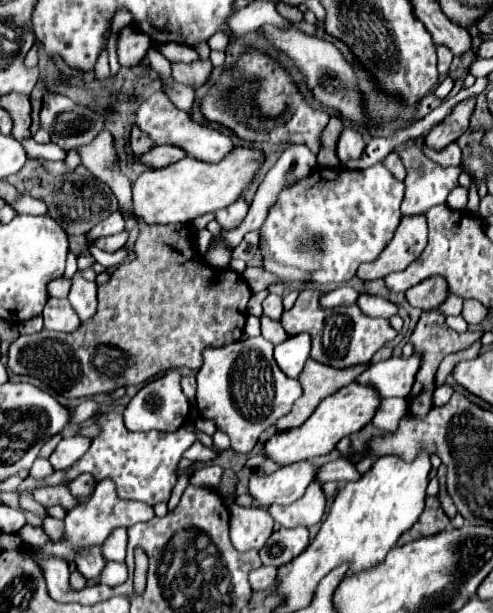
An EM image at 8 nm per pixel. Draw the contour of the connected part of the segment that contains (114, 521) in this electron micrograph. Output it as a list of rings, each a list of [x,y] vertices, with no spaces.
[[[105,479],[105,481],[101,481],[95,487],[93,497],[89,501],[77,505],[73,511],[67,513],[63,541],[61,543],[51,541],[41,551],[49,553],[49,555],[57,555],[57,557],[61,557],[65,561],[73,561],[73,557],[75,557],[75,553],[79,549],[83,549],[87,545],[99,545],[99,543],[103,543],[111,535],[113,529],[117,529],[117,527],[129,529],[131,525],[141,523],[141,521],[149,521],[149,519],[153,519],[153,507],[149,507],[145,503],[139,503],[139,501],[119,501],[115,485],[109,479]]]

